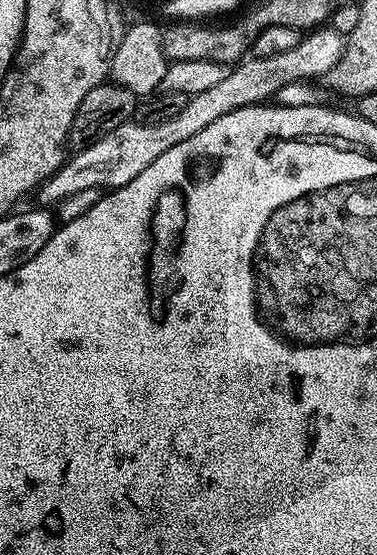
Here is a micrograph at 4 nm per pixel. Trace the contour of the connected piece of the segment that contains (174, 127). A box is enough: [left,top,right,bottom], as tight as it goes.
[35,28,345,208]

